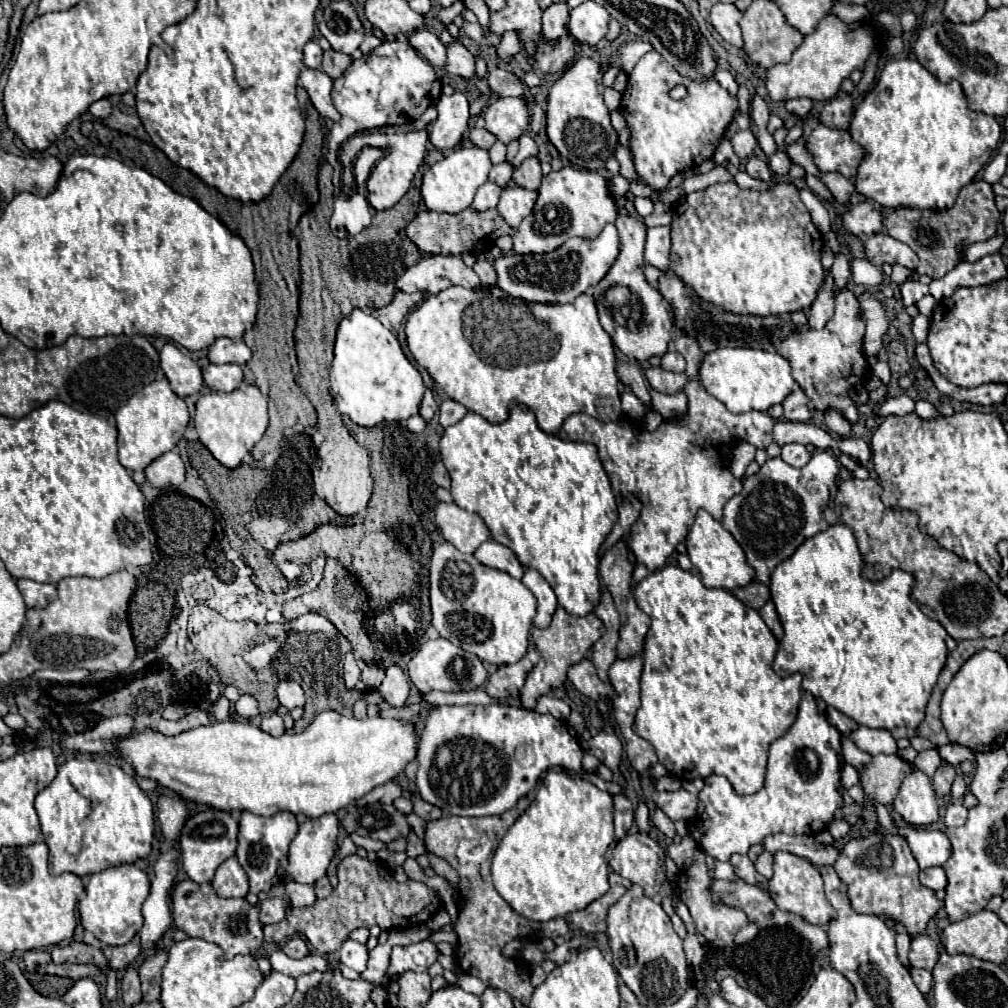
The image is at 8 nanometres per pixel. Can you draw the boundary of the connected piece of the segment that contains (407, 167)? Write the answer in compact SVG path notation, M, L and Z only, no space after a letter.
M411 131L411 133L361 133L347 139L347 143L341 149L341 159L351 159L353 155L359 155L363 147L377 147L383 151L383 157L373 165L371 175L367 179L367 199L373 209L389 209L393 207L411 187L411 179L417 173L419 165L423 163L423 157L427 153L427 131Z

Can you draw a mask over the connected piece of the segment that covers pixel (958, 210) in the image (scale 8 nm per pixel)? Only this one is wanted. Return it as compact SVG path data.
M981 179L965 185L959 191L959 197L951 209L921 211L921 209L899 207L899 209L891 211L883 221L885 231L893 239L909 245L917 253L917 257L919 257L917 273L929 275L931 279L941 279L961 261L957 243L969 245L975 241L987 241L997 235L999 223L1001 223L1001 213L995 207L995 193L993 193L991 185Z

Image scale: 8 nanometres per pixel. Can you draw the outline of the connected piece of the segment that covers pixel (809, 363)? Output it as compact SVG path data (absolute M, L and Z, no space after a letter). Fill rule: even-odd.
M829 231L825 235L825 243L835 253L835 263L831 267L831 275L835 279L835 315L827 321L827 325L821 331L807 329L799 335L791 335L785 341L779 343L777 351L791 363L795 381L805 389L807 397L811 399L811 405L817 411L827 411L835 407L845 415L847 421L857 421L857 407L855 401L849 397L849 391L853 391L859 379L865 381L865 375L869 379L869 365L865 365L863 357L863 337L865 337L865 321L861 313L861 305L857 297L845 287L851 279L849 261L839 253L839 245L835 239L835 233Z

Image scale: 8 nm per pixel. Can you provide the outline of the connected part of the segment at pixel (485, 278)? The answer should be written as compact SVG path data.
M479 259L479 261L473 265L473 271L479 275L481 285L485 285L485 287L495 285L497 275L495 275L495 269L493 269L493 265L491 265L491 263L487 263L487 261L481 261L481 259Z

